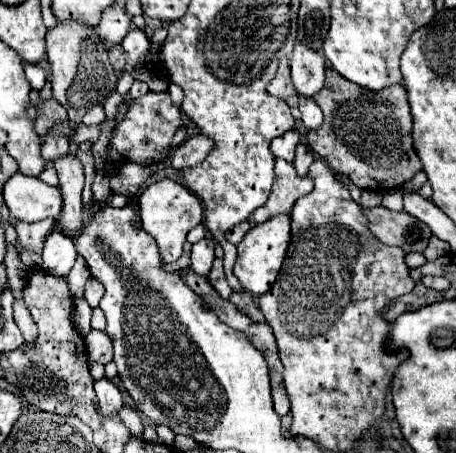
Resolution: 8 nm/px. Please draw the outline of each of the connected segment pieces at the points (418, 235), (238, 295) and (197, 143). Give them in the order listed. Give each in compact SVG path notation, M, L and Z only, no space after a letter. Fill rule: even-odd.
M387 208L367 210L369 230L387 246L399 246L405 252L423 252L429 244L431 230L407 212Z
M233 292L229 300L231 300L243 314L247 314L249 318L253 318L255 322L263 322L263 320L265 320L263 314L261 314L261 310L259 310L259 306L255 304L255 300L253 300L253 296L251 296L249 292Z
M197 134L185 140L181 146L177 146L177 150L171 153L169 161L175 170L181 170L185 166L197 166L201 160L207 158L211 150L213 150L213 140L203 134Z

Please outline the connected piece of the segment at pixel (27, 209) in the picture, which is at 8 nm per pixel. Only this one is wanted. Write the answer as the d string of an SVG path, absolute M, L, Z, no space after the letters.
M17 172L3 188L5 204L17 220L39 222L61 214L61 192L39 178L29 178Z

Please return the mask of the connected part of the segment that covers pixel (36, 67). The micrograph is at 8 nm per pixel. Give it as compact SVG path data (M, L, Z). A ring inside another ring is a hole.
M27 64L25 66L25 74L27 74L27 78L29 78L29 82L31 82L31 86L35 90L43 88L45 78L47 78L47 70L41 64Z

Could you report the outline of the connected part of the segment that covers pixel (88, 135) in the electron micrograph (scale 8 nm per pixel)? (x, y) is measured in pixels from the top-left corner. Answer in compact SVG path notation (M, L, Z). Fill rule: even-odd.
M79 126L77 130L75 130L75 134L71 136L71 140L75 140L75 142L85 142L85 140L91 140L91 142L95 142L97 138L99 138L99 130L101 130L101 126Z

